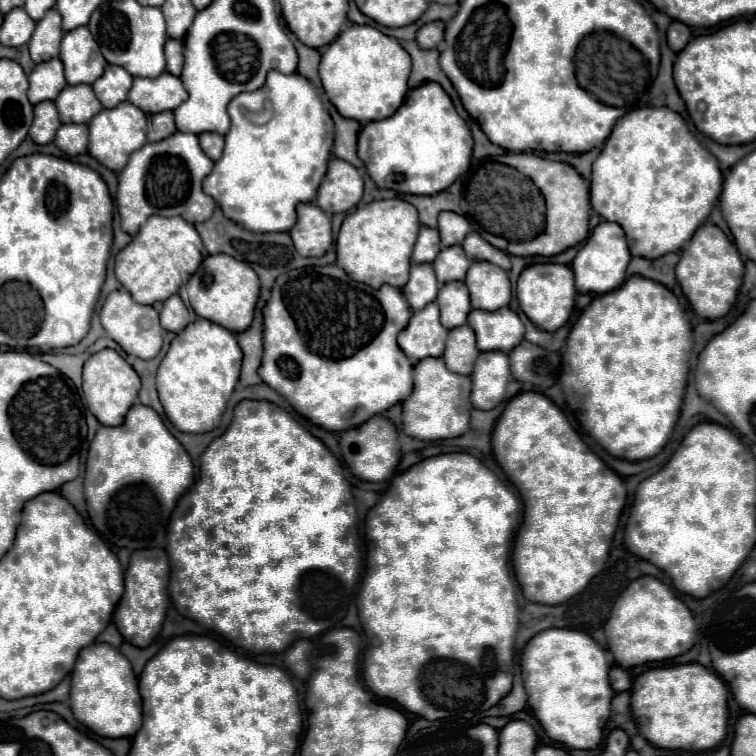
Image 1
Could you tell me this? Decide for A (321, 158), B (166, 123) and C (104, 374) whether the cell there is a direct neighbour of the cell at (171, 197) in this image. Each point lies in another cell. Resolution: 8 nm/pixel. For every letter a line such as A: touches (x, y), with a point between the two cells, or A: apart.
A: touches (202, 187)
B: touches (163, 138)
C: apart

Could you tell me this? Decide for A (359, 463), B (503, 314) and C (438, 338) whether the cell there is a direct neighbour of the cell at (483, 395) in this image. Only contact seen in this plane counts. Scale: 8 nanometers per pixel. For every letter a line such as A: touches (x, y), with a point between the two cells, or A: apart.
A: apart
B: touches (498, 350)
C: apart

